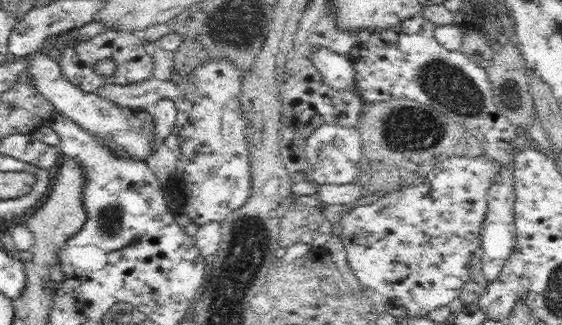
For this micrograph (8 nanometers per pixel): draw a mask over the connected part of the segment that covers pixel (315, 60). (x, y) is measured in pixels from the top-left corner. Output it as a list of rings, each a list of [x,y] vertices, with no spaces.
[[[314,46],[310,50],[310,60],[332,89],[356,92],[356,71],[347,55],[338,54],[325,46]]]

